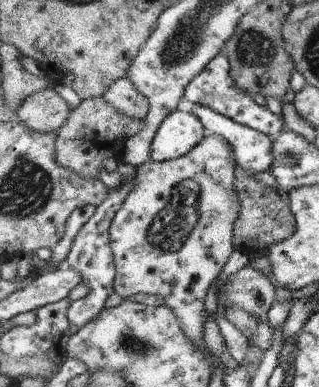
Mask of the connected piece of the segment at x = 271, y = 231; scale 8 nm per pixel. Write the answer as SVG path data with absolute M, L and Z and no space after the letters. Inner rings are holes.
M235 168L236 196L240 205L240 216L234 224L234 249L240 253L267 254L268 246L294 234L295 220L289 207L289 193L258 182L254 174L250 170Z

